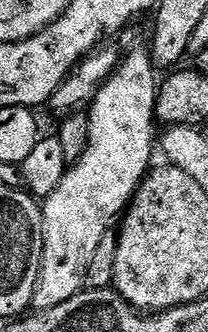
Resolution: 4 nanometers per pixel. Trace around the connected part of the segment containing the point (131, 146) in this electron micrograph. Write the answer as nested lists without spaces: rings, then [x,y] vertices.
[[[149,49],[134,50],[123,57],[117,70],[103,82],[96,92],[94,101],[88,107],[90,127],[88,128],[88,148],[84,148],[84,156],[67,169],[64,180],[60,180],[60,188],[52,192],[42,203],[42,227],[44,228],[44,248],[40,276],[36,284],[36,292],[32,303],[35,311],[56,308],[56,304],[64,304],[64,300],[72,300],[86,286],[88,264],[92,264],[92,256],[96,256],[96,248],[100,248],[100,240],[111,233],[110,226],[129,206],[138,185],[151,169],[150,157],[156,154],[156,115],[154,105],[158,99],[160,78],[157,78],[154,59]]]

